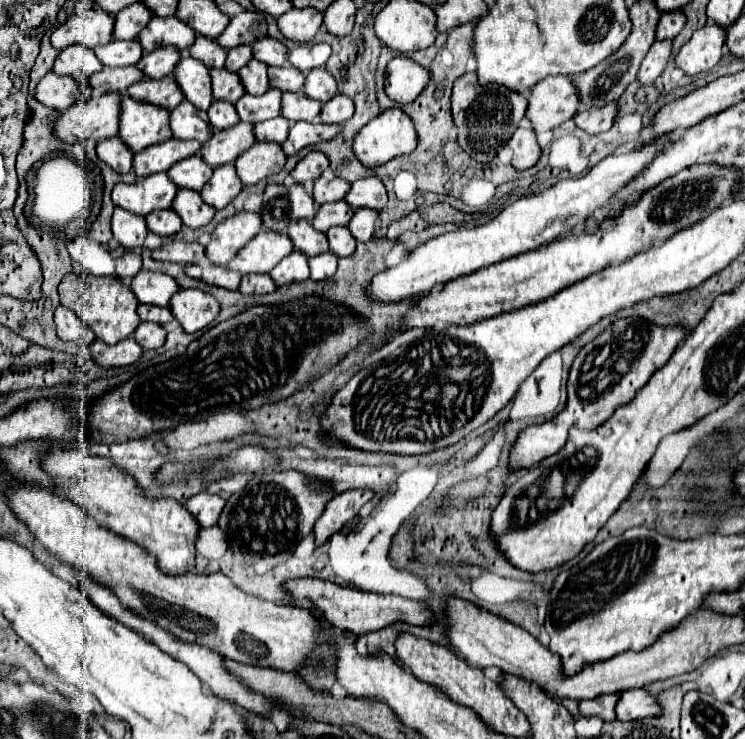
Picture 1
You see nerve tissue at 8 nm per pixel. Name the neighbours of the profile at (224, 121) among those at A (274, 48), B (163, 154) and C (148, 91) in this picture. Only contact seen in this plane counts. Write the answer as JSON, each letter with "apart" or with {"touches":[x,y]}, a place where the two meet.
{"A":"apart","B":"apart","C":"apart"}

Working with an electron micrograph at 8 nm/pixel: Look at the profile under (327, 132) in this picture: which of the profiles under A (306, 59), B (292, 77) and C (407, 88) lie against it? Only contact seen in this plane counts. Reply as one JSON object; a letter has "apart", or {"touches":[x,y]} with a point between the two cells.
{"A":"apart","B":"apart","C":"apart"}

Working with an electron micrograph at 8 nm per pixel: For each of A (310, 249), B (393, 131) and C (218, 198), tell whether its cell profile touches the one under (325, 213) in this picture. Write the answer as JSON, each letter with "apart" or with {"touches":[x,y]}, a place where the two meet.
{"A":{"touches":[316,228]},"B":"apart","C":"apart"}

